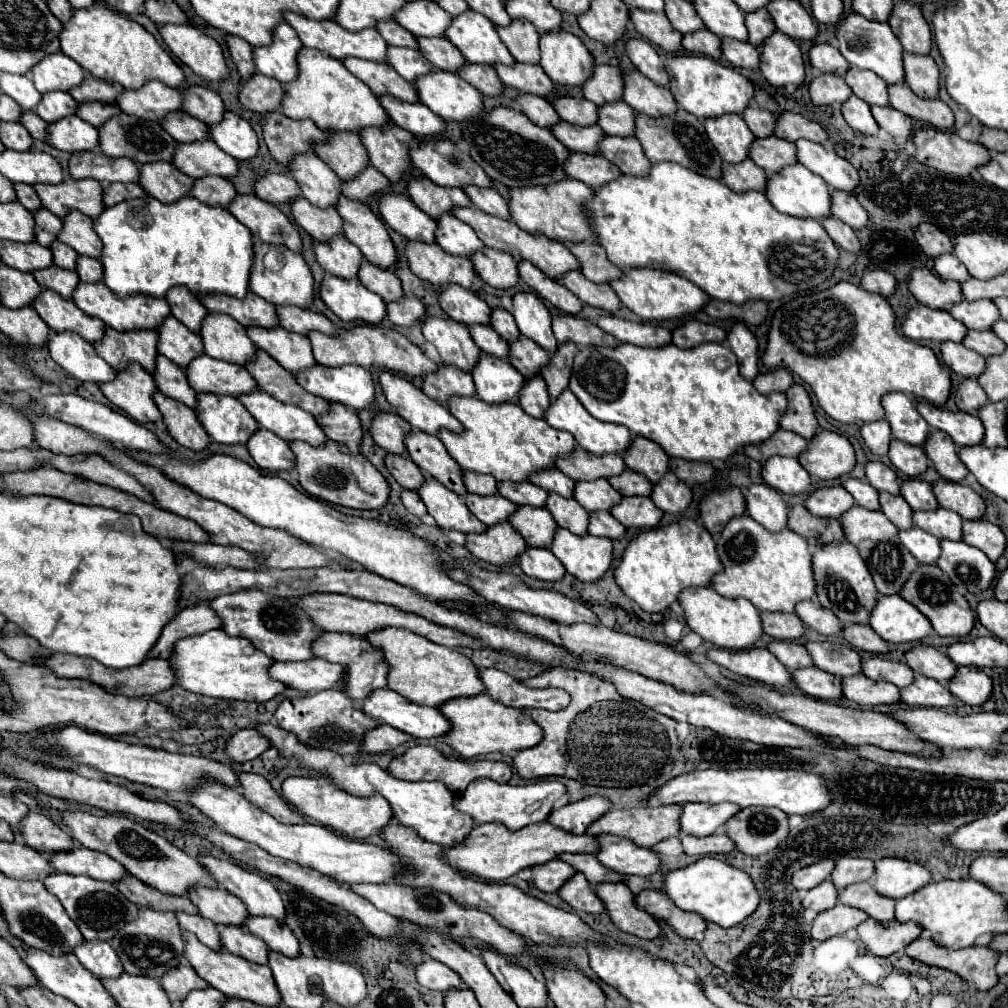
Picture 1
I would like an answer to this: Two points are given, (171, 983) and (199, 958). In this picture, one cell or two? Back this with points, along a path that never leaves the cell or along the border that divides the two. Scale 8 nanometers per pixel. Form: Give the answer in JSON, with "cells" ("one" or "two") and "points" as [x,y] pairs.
{"cells":"two","points":[[186,962],[194,968],[194,971],[198,973],[198,975],[202,977],[202,979],[206,981],[206,983],[208,983],[209,986]]}

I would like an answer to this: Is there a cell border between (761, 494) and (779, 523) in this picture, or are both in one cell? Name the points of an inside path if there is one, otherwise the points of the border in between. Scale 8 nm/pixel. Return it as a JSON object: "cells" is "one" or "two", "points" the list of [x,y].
{"cells":"one","points":[[779,513]]}

